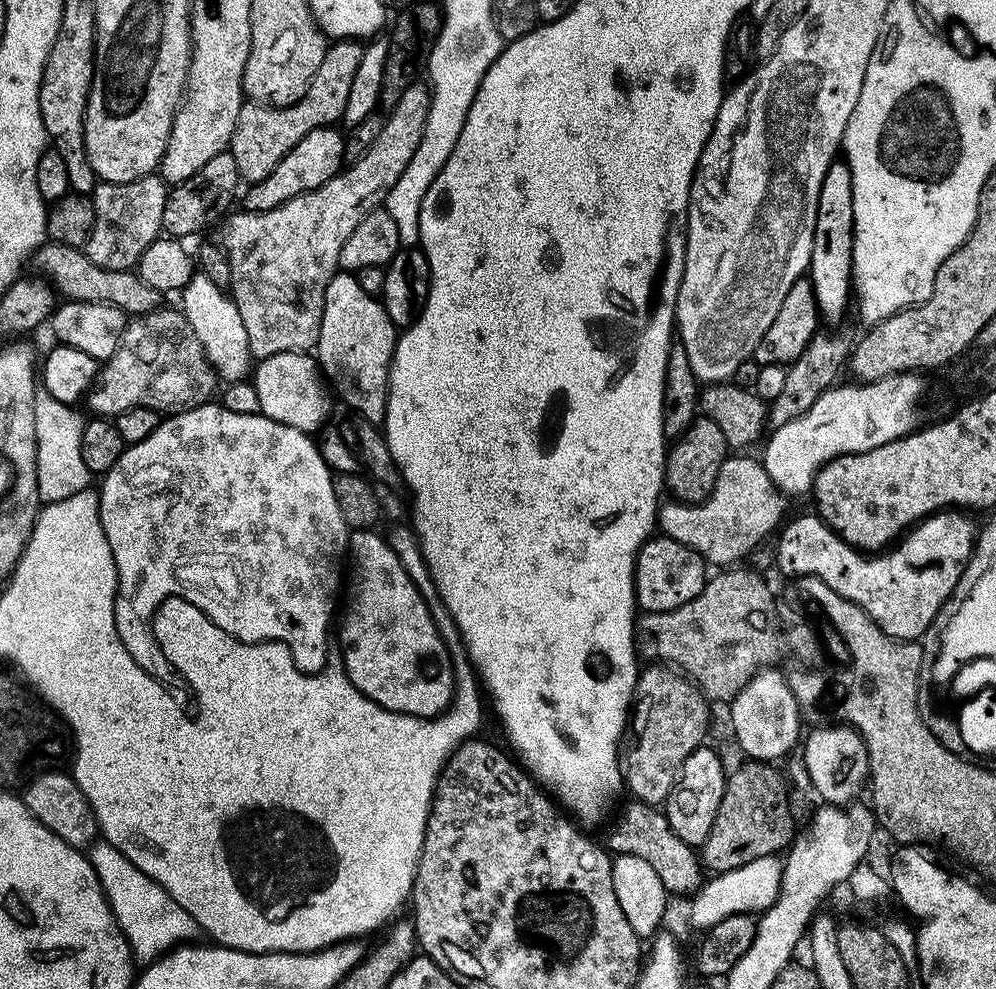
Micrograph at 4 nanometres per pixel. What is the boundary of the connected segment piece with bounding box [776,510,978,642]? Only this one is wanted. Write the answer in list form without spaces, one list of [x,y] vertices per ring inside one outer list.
[[[960,510],[934,512],[909,528],[899,543],[875,557],[876,584],[871,584],[872,576],[868,573],[867,562],[863,560],[865,557],[846,543],[829,524],[824,523],[819,515],[811,515],[792,521],[789,519],[779,529],[777,569],[784,573],[788,568],[814,568],[810,570],[810,576],[831,584],[837,592],[861,608],[870,609],[872,619],[884,635],[909,642],[919,641],[923,637],[940,613],[941,606],[950,598],[972,557],[978,535],[978,524],[968,517],[971,515]]]

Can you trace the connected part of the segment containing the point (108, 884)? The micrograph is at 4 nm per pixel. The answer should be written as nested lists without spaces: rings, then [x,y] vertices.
[[[96,842],[87,849],[86,855],[94,866],[104,897],[108,899],[110,910],[128,940],[133,957],[139,963],[141,960],[141,965],[147,966],[173,948],[195,941],[201,935],[194,918],[186,914],[186,910],[182,910],[182,906],[174,902],[170,894],[166,894],[161,884],[142,874],[142,870],[138,870],[138,866],[134,866],[126,854],[106,842]]]

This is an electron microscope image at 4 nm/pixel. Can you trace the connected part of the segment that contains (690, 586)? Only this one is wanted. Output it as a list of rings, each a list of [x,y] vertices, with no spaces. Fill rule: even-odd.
[[[663,534],[653,535],[645,540],[636,556],[636,602],[641,613],[669,612],[678,610],[678,606],[686,606],[698,594],[702,594],[706,579],[706,561],[690,546],[676,542],[674,538]]]

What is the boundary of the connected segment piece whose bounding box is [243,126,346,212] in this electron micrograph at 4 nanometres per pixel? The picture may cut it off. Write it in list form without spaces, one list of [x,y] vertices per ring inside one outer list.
[[[329,126],[310,130],[310,134],[306,134],[306,138],[302,138],[302,142],[293,146],[281,158],[278,166],[274,166],[274,170],[270,170],[270,174],[266,174],[266,178],[262,178],[257,184],[253,184],[247,189],[249,192],[244,196],[243,207],[250,212],[274,210],[310,190],[318,190],[318,186],[330,182],[330,178],[338,175],[346,164],[344,158],[346,136],[338,129],[339,127]]]

